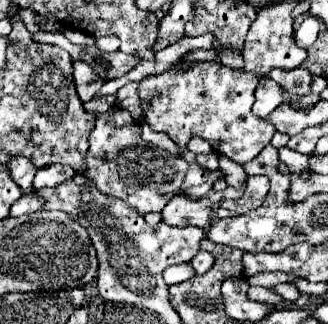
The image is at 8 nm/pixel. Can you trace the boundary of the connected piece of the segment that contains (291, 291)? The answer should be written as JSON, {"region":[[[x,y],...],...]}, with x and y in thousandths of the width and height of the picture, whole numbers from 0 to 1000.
{"region":[[[860,877],[860,883],[841,883],[835,895],[841,895],[848,907],[860,907],[878,932],[896,932],[896,926],[915,920],[915,895],[909,895],[902,883],[890,883],[890,877]]]}

